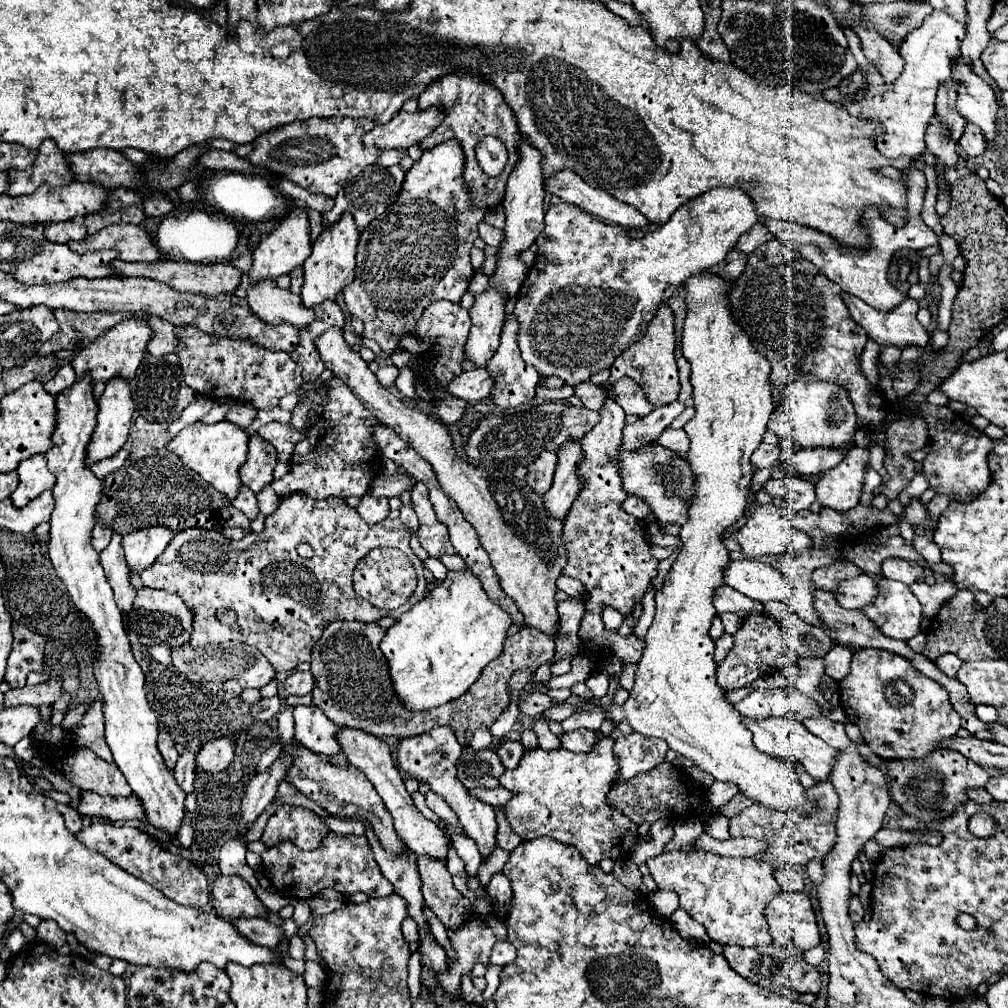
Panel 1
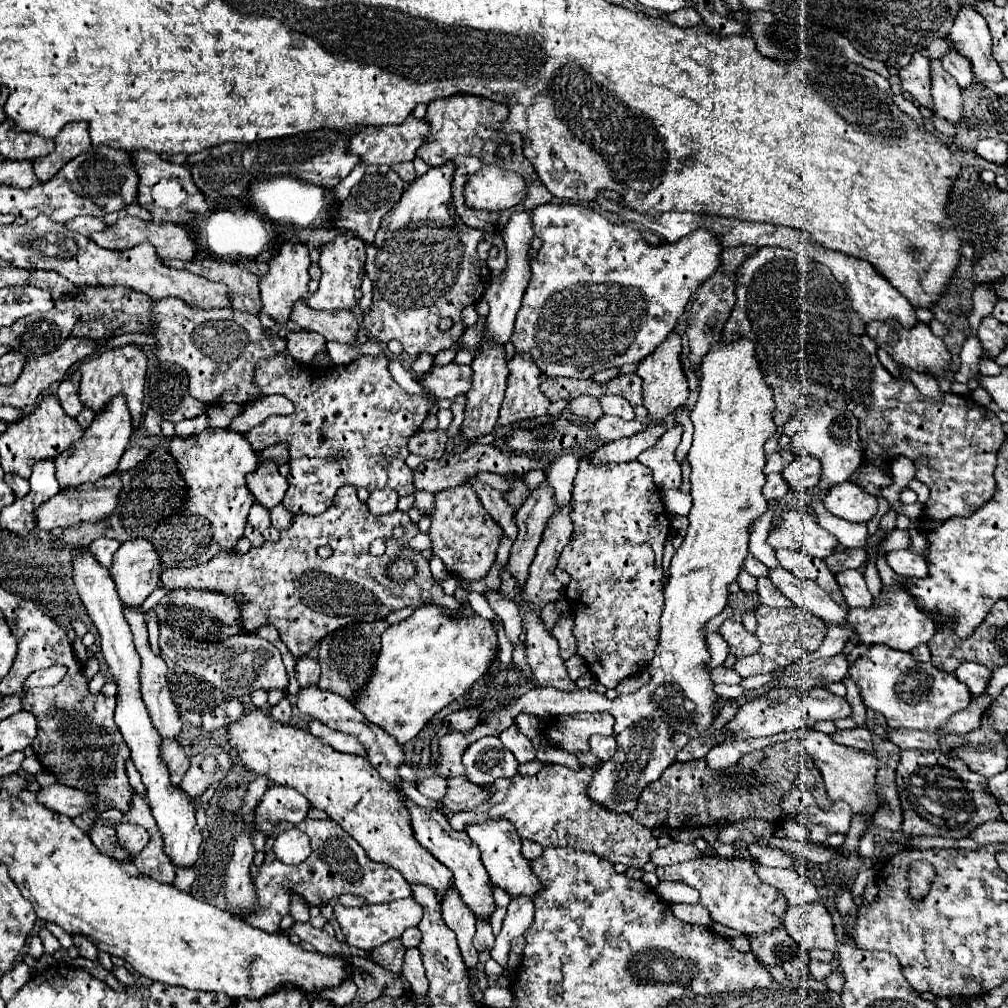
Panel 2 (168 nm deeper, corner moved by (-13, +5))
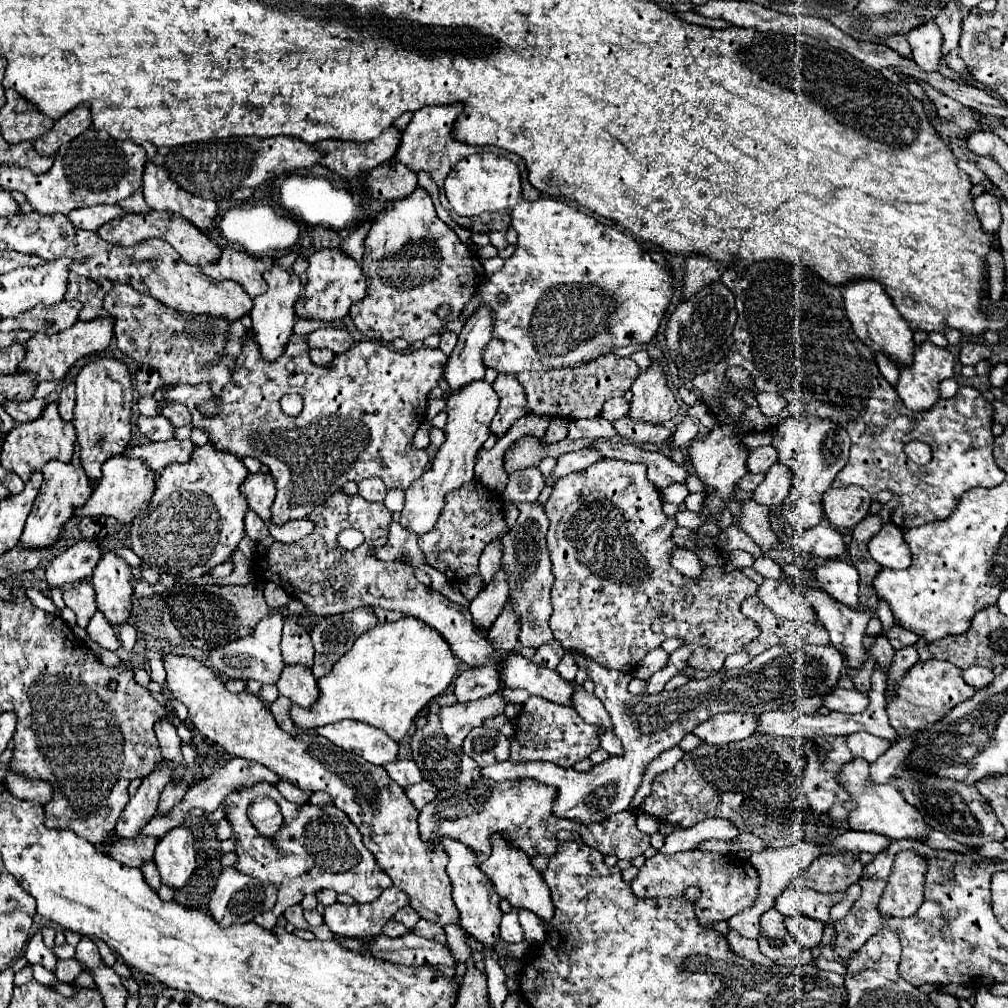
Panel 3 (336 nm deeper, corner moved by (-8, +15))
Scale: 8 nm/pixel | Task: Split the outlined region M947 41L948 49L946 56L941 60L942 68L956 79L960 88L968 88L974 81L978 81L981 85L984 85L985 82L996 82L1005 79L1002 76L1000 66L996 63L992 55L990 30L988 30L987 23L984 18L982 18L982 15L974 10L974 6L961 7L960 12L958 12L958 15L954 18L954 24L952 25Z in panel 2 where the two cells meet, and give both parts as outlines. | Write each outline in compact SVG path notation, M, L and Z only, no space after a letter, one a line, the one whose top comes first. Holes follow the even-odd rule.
M974 6L961 7L954 18L949 38L955 43L958 53L971 63L975 81L984 85L985 82L1005 79L992 55L990 30Z
M947 38L947 41L948 49L946 56L941 60L942 68L956 79L960 88L968 88L975 81L971 63L958 53L955 43L950 38Z

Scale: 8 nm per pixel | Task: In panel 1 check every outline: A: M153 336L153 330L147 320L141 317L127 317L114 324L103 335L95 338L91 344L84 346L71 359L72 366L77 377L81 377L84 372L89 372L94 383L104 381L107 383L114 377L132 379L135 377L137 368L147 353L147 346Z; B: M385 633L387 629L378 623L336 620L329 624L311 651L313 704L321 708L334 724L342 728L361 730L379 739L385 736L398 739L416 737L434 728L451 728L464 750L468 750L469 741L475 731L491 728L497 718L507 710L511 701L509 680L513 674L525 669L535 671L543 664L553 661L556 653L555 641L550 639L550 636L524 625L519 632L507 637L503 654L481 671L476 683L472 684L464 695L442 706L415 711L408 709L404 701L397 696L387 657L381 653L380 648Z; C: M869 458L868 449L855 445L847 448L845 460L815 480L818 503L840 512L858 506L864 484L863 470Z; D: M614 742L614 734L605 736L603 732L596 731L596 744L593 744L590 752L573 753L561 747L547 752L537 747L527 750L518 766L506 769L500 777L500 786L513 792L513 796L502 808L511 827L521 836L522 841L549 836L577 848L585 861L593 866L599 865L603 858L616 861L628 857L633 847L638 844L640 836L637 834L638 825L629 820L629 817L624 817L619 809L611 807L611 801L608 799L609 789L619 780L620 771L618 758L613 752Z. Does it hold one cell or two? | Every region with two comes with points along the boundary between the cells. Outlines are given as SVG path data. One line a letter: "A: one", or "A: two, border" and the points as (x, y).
A: one
B: one
C: one
D: one

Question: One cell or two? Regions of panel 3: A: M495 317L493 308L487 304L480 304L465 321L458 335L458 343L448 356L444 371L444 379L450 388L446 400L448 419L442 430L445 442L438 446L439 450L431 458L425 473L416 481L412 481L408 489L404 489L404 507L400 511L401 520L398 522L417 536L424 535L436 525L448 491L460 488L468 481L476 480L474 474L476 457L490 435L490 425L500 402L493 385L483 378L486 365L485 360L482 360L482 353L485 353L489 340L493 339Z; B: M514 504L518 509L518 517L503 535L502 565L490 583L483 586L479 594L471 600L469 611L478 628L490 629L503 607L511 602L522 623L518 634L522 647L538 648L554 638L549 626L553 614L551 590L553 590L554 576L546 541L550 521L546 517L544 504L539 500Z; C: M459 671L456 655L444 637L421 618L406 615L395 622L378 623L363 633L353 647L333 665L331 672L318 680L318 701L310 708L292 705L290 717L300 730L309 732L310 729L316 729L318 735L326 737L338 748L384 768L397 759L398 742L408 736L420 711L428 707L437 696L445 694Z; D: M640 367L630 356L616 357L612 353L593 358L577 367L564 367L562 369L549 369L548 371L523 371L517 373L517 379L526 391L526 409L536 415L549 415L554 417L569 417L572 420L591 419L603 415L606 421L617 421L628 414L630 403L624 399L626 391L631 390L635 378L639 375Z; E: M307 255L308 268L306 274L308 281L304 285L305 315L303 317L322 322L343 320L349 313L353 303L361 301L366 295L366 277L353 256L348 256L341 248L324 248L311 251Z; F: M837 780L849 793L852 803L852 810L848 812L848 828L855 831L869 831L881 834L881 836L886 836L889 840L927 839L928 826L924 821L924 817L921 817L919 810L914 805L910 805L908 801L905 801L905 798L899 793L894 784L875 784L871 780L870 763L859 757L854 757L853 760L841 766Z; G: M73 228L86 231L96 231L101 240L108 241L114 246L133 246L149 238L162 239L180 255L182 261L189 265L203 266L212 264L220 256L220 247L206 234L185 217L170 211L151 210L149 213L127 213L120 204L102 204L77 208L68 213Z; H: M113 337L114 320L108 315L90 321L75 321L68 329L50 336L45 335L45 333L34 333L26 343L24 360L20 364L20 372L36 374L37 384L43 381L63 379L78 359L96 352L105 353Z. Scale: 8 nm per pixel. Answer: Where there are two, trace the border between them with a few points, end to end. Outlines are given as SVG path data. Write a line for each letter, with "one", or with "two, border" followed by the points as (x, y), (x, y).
A: two, border (483, 379), (470, 380), (450, 392)
B: two, border (503, 564), (509, 587), (508, 601)
C: two, border (315, 728), (349, 718), (380, 728), (397, 742)
D: two, border (622, 396), (609, 398), (601, 406), (600, 414)
E: one
F: one
G: two, border (126, 212), (108, 220), (96, 231)
H: one

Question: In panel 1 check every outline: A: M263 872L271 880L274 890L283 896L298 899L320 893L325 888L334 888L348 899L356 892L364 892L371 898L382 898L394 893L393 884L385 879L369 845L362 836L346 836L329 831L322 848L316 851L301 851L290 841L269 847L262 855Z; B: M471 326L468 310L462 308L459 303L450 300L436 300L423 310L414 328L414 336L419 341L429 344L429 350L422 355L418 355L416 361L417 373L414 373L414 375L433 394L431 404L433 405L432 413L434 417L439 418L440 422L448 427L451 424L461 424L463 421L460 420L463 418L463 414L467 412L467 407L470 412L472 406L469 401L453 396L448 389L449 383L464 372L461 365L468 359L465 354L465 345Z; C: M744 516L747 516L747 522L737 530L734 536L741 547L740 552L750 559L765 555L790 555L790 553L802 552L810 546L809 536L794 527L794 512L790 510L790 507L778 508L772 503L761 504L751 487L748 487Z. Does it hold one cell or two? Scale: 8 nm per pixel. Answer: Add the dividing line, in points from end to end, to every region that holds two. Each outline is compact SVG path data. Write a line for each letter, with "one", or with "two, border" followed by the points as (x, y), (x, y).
A: one
B: one
C: one

